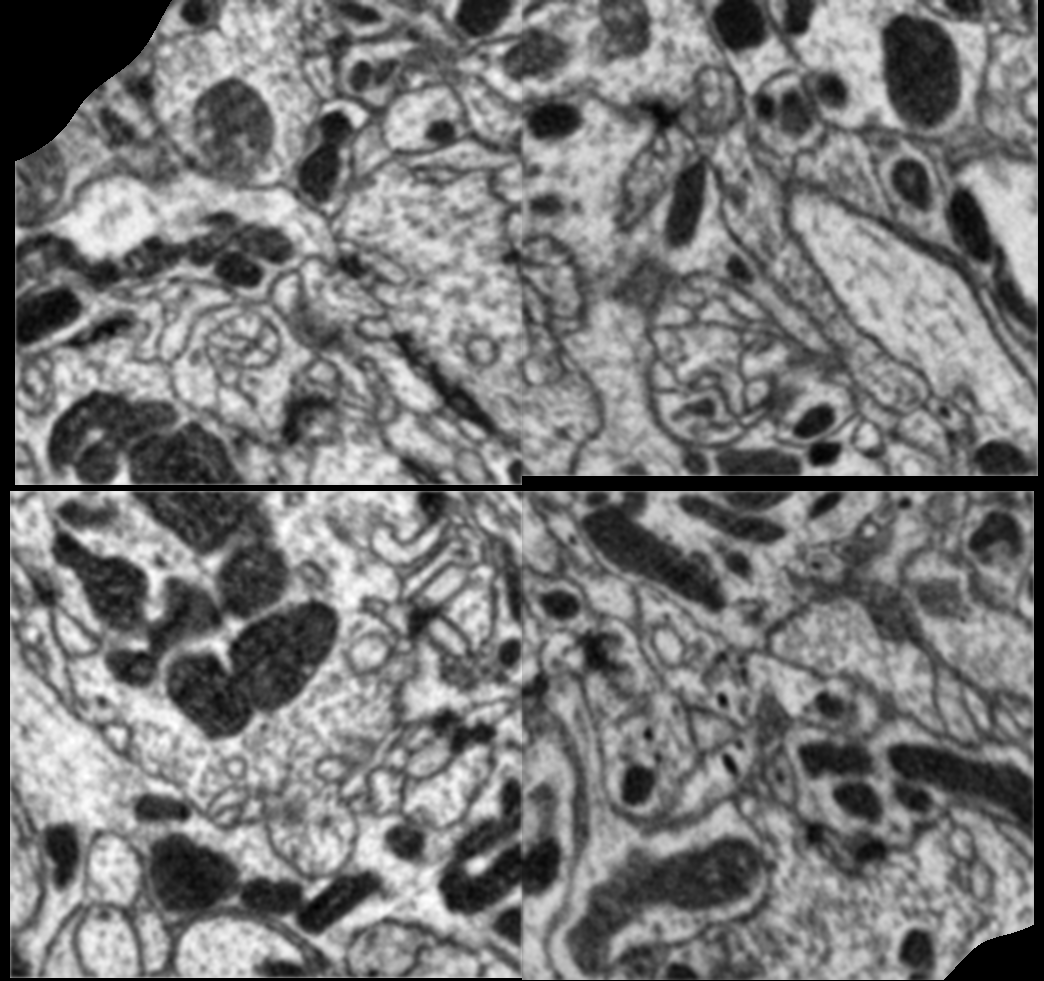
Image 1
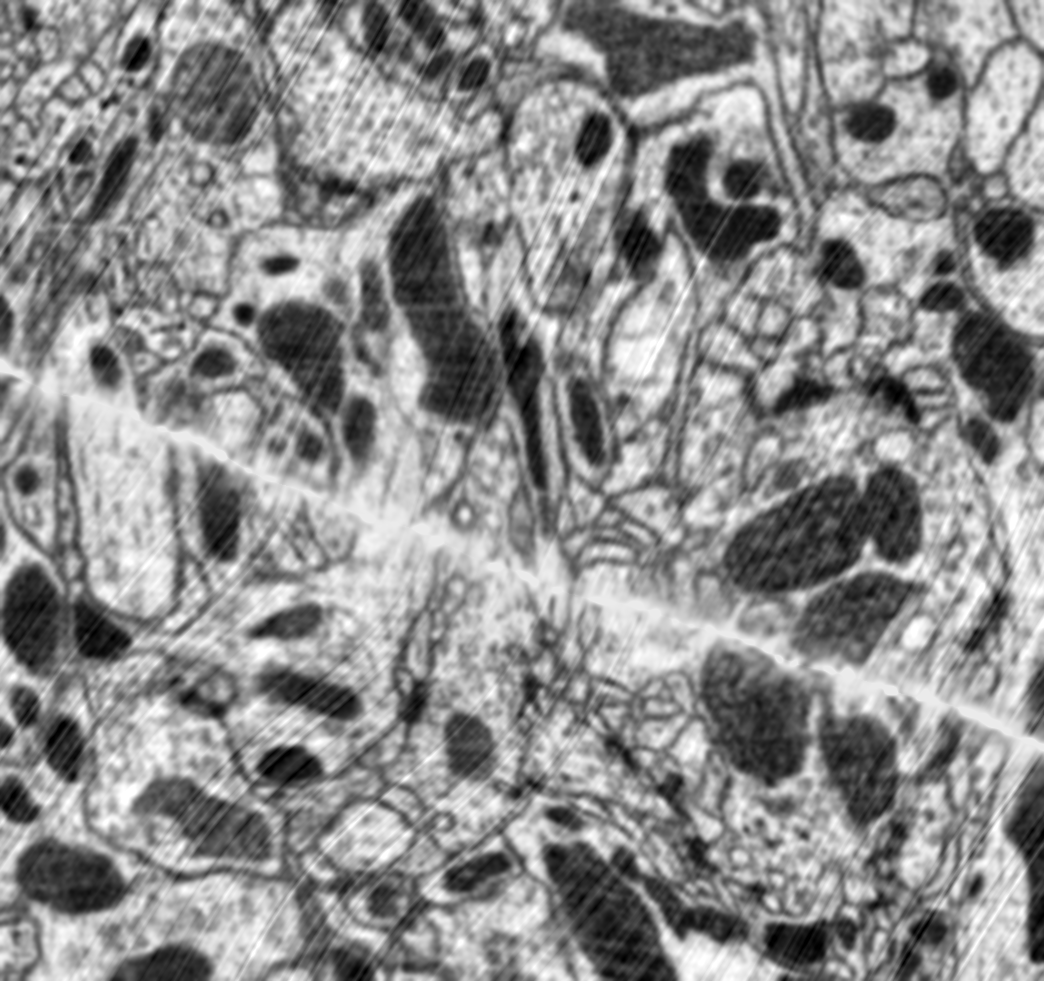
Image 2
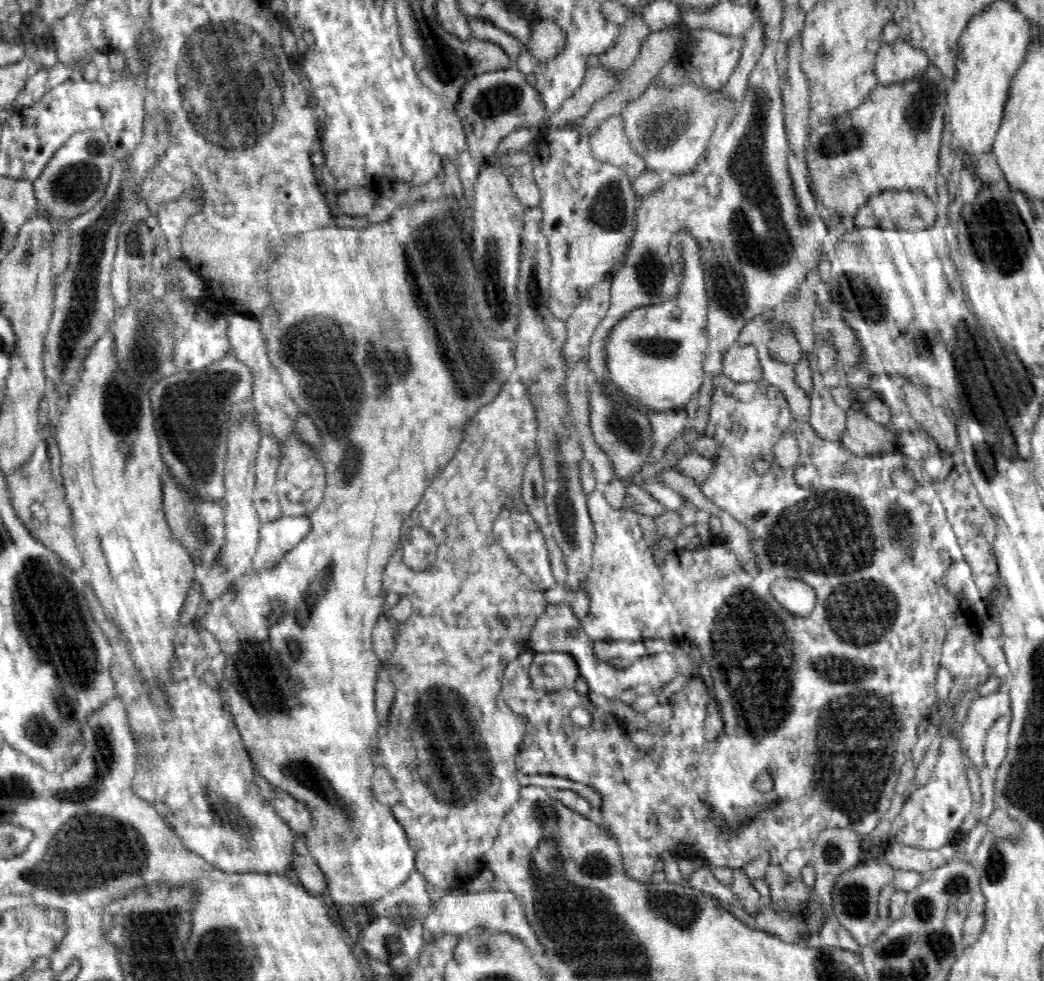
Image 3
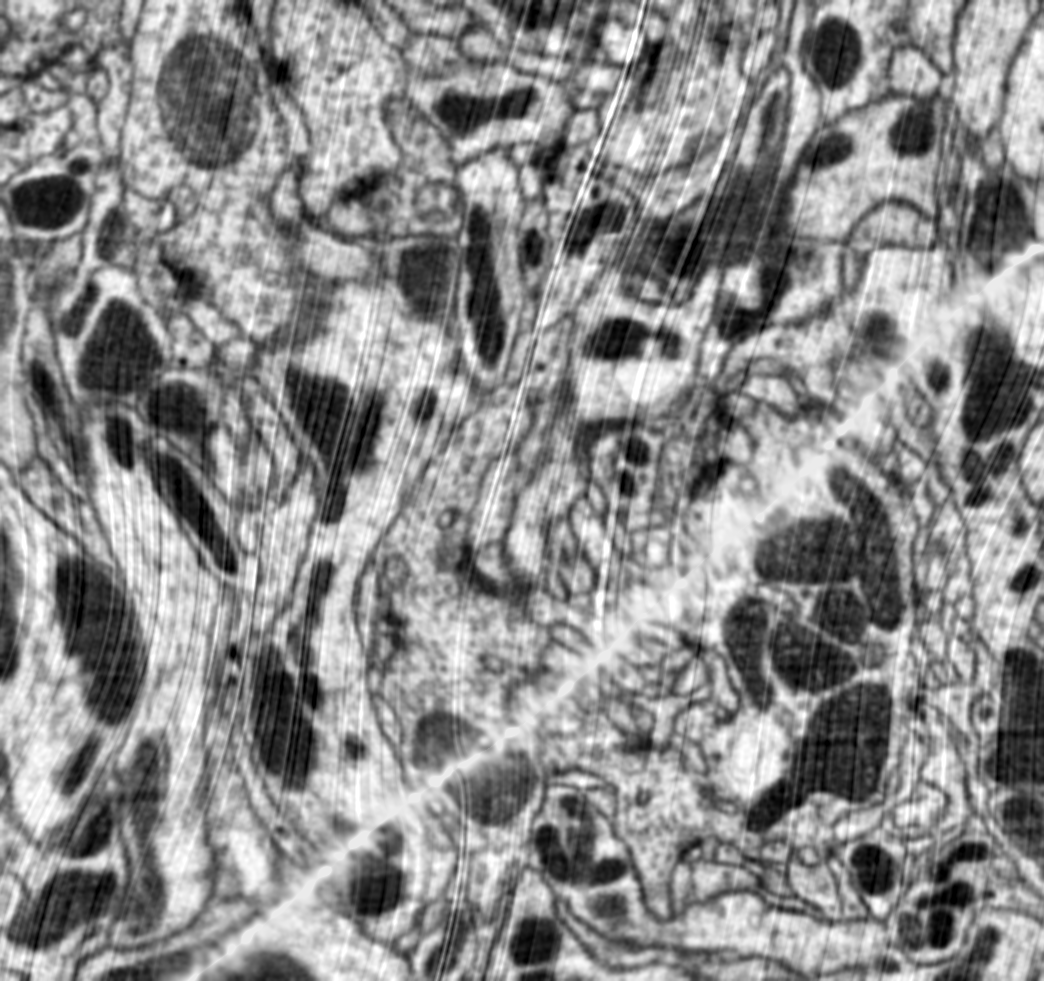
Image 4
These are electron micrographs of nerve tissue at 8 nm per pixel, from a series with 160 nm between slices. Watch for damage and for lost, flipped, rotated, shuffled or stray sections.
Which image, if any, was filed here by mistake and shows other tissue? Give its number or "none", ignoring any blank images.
none

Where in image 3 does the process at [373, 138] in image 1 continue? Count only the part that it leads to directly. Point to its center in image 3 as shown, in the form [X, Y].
[417, 890]

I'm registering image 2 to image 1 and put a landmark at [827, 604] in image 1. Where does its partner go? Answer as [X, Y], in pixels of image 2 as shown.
[322, 164]

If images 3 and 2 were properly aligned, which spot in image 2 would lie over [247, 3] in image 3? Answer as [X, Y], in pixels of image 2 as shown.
[228, 16]

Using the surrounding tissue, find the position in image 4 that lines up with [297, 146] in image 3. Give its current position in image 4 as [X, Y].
[274, 159]

